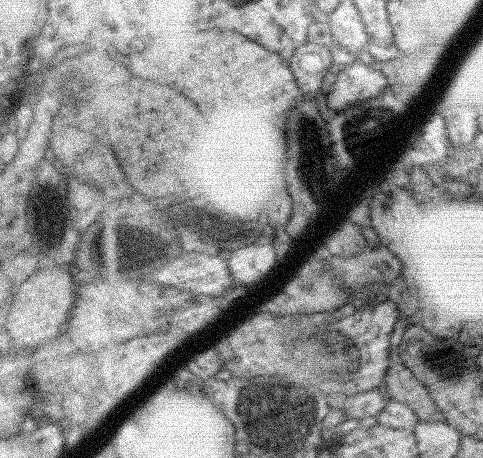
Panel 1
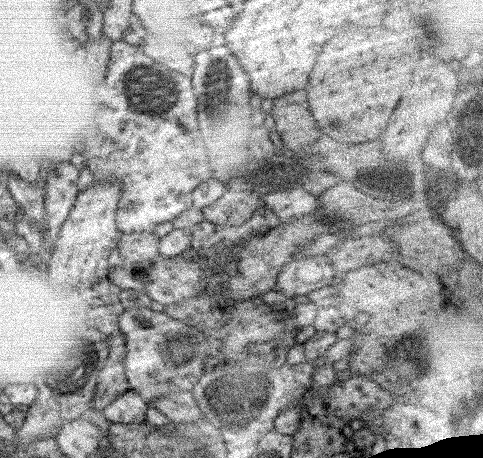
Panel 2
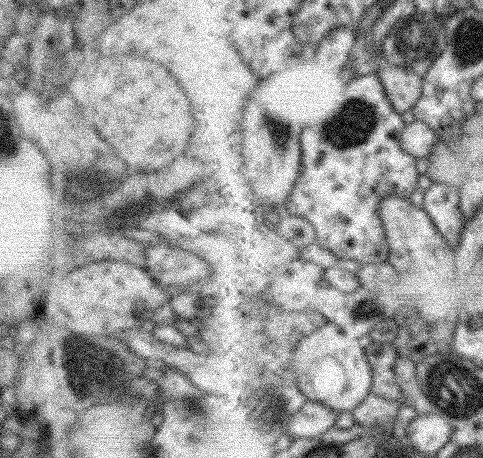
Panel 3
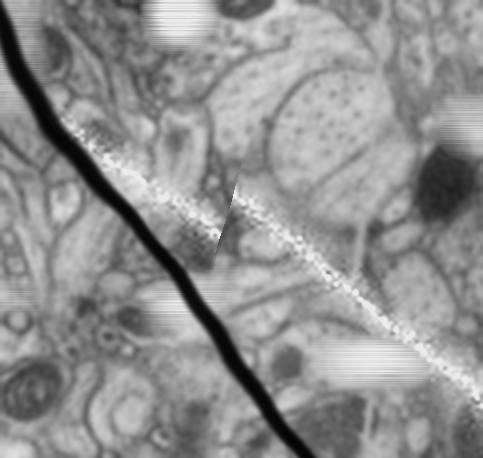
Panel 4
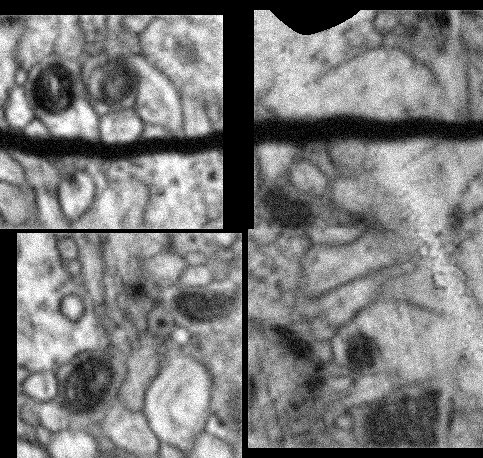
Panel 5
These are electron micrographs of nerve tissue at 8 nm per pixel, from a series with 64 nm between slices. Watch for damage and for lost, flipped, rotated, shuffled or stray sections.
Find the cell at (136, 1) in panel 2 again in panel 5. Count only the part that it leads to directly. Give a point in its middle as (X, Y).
(197, 129)

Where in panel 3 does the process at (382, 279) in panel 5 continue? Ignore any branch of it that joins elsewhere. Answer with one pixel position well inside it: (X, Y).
(168, 266)

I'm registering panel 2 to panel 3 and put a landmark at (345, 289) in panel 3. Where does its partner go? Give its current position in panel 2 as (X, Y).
(168, 256)

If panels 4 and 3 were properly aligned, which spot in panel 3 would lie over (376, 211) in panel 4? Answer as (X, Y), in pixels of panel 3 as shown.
(46, 164)

